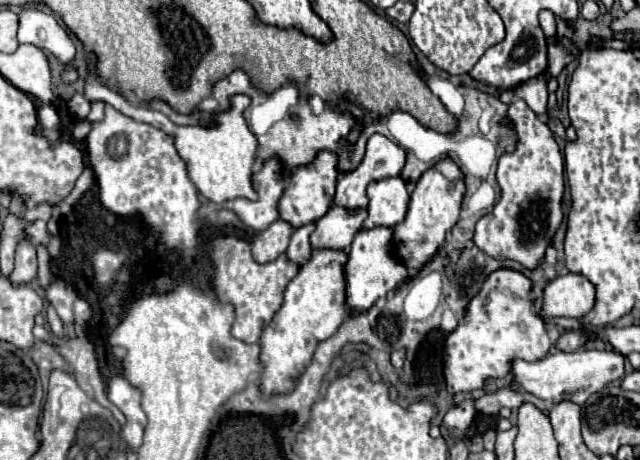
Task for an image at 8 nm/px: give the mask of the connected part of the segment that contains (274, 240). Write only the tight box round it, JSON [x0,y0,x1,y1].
[251,219,293,263]

